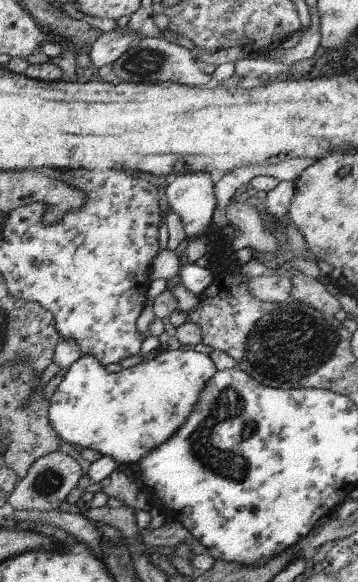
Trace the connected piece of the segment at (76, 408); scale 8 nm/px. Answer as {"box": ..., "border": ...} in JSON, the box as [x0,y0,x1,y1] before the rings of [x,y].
{"box":[48,348,219,465],"border":[[[164,348],[160,354],[154,357],[154,359],[145,363],[142,361],[142,363],[124,369],[120,371],[120,373],[109,373],[106,371],[105,367],[102,367],[102,365],[96,361],[96,357],[92,357],[92,355],[84,355],[84,357],[80,357],[78,361],[74,361],[74,363],[68,367],[68,371],[65,373],[63,380],[54,391],[52,397],[50,397],[50,405],[48,405],[48,421],[52,423],[52,429],[56,431],[56,435],[71,446],[75,445],[76,447],[80,446],[84,449],[89,448],[96,450],[103,455],[111,456],[113,459],[116,459],[118,463],[122,463],[123,465],[133,465],[134,463],[138,463],[144,455],[148,455],[148,451],[152,451],[152,447],[158,447],[160,443],[164,443],[164,439],[168,439],[170,435],[174,435],[174,431],[176,431],[182,423],[186,423],[190,411],[192,411],[194,407],[197,407],[196,403],[198,403],[198,399],[200,399],[202,389],[206,387],[206,383],[210,381],[210,377],[212,377],[216,371],[219,370],[214,367],[214,363],[208,355],[197,353],[192,349],[189,351],[180,351],[180,349],[177,351],[170,351]]]}

